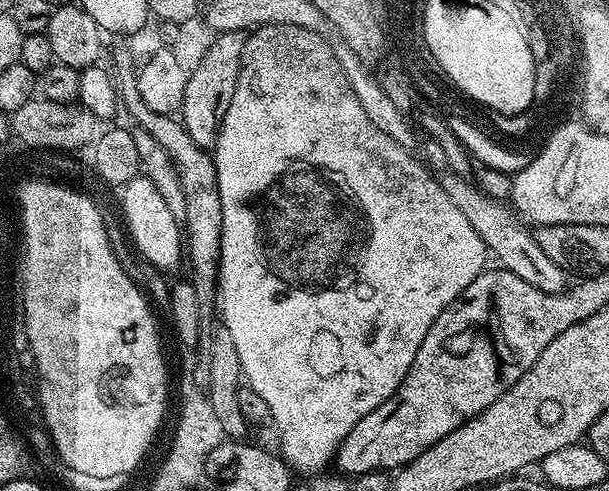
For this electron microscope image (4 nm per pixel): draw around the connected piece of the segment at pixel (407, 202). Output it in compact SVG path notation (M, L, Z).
M268 25L251 30L245 36L242 45L242 64L238 70L238 84L234 90L232 101L228 105L228 113L224 113L222 118L222 124L218 130L218 139L212 148L216 177L218 178L220 207L223 209L222 248L220 249L218 263L220 317L228 327L229 332L232 333L232 340L236 345L236 353L239 354L245 382L247 384L250 382L251 389L262 398L263 405L270 410L270 415L274 418L274 427L278 430L279 437L282 438L281 458L285 459L295 472L322 471L325 469L326 462L329 459L331 462L337 456L338 447L344 441L344 437L348 437L348 433L352 433L352 429L356 429L359 421L368 417L368 413L372 413L372 409L384 405L384 401L388 401L388 397L392 397L396 393L396 389L400 389L412 361L416 361L416 352L420 350L420 345L424 345L424 337L428 337L428 329L432 329L436 317L440 317L440 313L444 313L444 309L448 309L448 305L452 305L460 298L464 289L468 289L468 285L472 285L472 281L476 281L478 274L487 270L488 267L486 246L482 238L476 233L476 229L472 229L468 217L464 217L464 213L460 213L460 209L456 209L456 205L452 205L452 197L448 197L448 193L444 193L441 182L437 178L433 179L410 156L411 152L407 148L396 145L396 141L392 141L392 137L388 137L388 133L380 133L380 129L376 129L376 125L372 125L372 121L368 121L368 117L364 114L364 108L360 106L360 101L356 101L356 93L352 93L352 85L348 85L348 77L344 73L340 61L336 61L334 47L331 44L326 44L322 38L323 36L319 32L309 31L296 25Z

